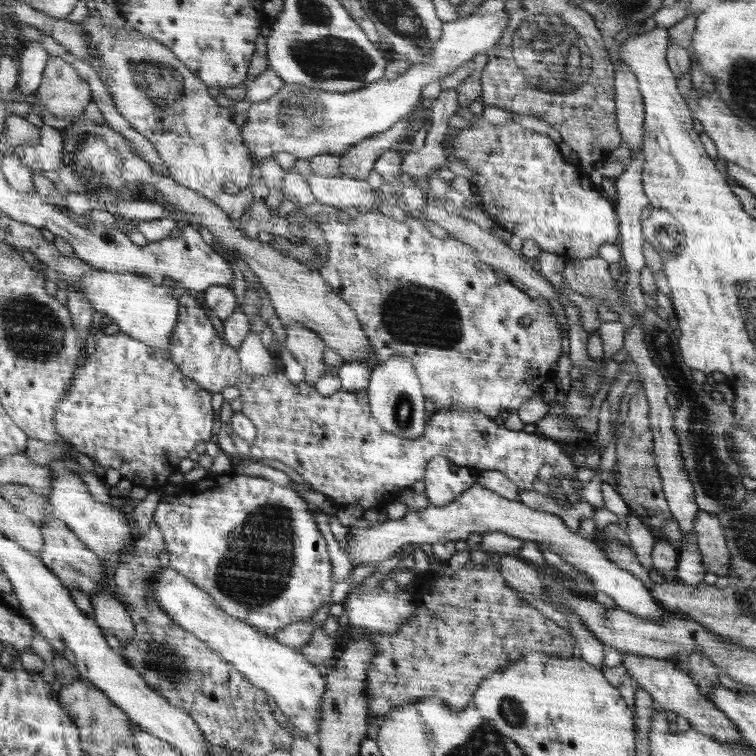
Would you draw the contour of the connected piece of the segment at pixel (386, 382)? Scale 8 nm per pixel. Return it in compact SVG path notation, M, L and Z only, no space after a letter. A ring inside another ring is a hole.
M394 355L376 365L371 372L367 390L373 417L378 419L381 426L390 431L390 434L410 440L422 436L427 421L424 411L425 396L420 379L409 358L404 355Z

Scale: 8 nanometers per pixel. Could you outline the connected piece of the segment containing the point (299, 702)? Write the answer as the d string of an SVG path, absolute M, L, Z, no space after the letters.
M165 568L149 586L149 594L169 612L173 621L197 635L210 649L233 664L254 686L274 698L277 711L296 732L316 734L321 728L321 700L328 689L317 665L305 657L299 648L290 648L274 639L274 635L260 632L218 608L207 592L192 585L176 570Z

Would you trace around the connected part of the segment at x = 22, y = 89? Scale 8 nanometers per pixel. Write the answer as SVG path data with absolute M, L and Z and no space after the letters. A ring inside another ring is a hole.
M32 42L25 48L20 60L21 76L15 103L22 103L21 96L30 96L44 84L45 71L50 61L49 50L41 42Z

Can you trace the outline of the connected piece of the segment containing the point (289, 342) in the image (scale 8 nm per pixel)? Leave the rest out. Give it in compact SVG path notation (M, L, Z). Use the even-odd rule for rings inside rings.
M297 322L289 324L285 330L286 350L304 367L303 380L315 385L329 369L322 355L325 349L324 342L316 332Z

